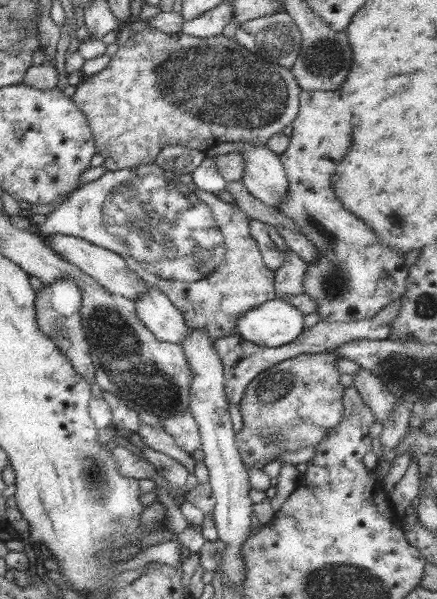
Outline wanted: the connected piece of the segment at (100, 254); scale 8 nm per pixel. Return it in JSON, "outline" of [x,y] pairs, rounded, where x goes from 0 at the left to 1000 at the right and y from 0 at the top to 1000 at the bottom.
{"outline":[[[119,391],[117,394],[119,401],[110,402],[110,407],[142,432],[158,434],[160,439],[185,447],[190,454],[197,454],[197,459],[222,467],[233,474],[233,479],[259,487],[261,492],[309,503],[311,497],[323,497],[325,491],[339,489],[341,479],[334,479],[334,471],[314,461],[302,447],[293,446],[295,434],[270,426],[268,421],[224,412],[222,407],[206,406],[204,401],[167,392]]]}

